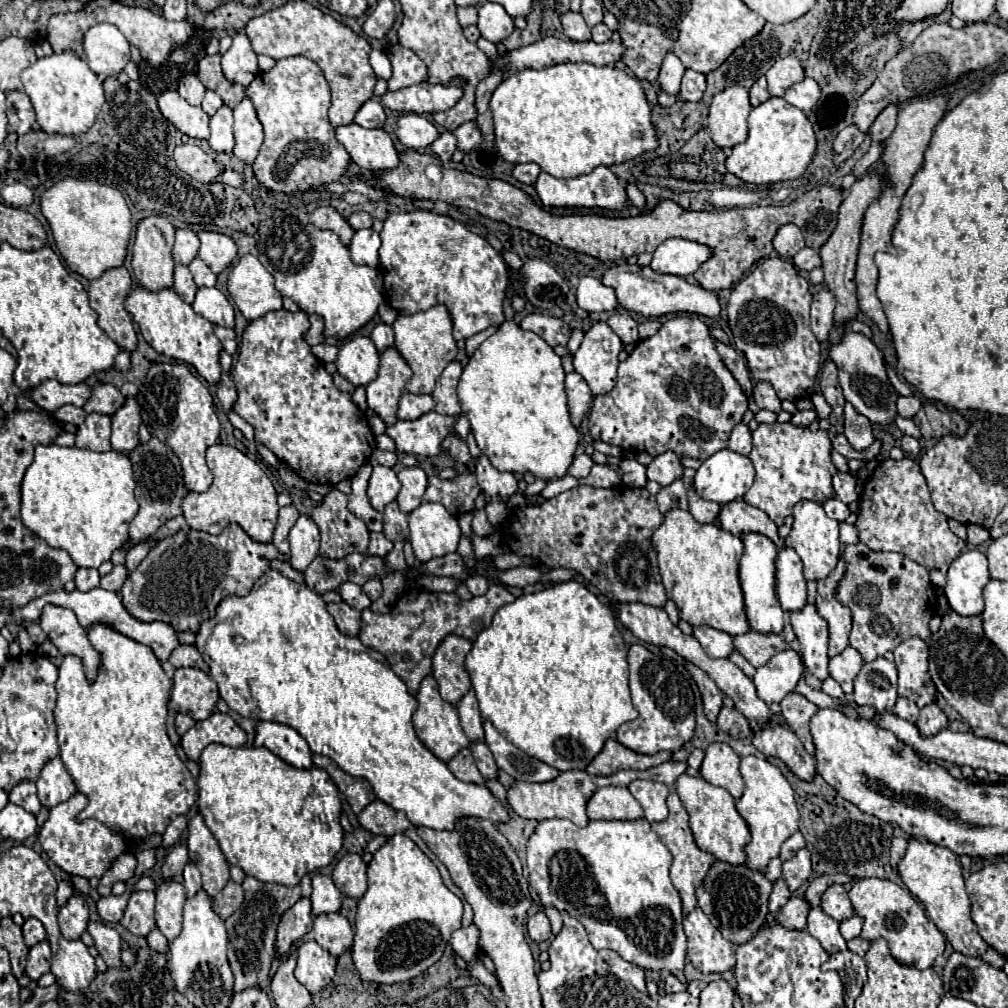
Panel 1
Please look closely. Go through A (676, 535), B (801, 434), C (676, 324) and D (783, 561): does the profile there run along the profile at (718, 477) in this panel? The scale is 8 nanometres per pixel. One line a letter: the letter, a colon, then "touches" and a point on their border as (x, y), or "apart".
A: apart
B: touches (753, 477)
C: touches (714, 452)
D: apart

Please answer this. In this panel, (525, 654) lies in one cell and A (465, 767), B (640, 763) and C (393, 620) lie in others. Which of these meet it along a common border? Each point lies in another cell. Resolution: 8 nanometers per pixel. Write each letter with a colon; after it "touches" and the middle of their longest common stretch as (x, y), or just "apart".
A: apart
B: touches (599, 751)
C: touches (492, 618)

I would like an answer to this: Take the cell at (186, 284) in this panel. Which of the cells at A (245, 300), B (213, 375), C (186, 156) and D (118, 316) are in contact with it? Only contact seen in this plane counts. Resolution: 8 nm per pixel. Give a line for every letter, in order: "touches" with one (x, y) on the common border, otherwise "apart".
A: apart
B: touches (181, 297)
C: apart
D: apart

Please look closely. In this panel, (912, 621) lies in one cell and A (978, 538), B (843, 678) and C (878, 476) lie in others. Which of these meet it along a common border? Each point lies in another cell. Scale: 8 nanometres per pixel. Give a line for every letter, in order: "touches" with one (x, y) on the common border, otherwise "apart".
A: apart
B: touches (858, 651)
C: touches (897, 552)

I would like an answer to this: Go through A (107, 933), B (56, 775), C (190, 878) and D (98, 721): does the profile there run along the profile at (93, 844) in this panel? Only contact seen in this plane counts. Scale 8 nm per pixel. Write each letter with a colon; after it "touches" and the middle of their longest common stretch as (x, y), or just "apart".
A: apart
B: touches (63, 801)
C: apart
D: touches (98, 820)

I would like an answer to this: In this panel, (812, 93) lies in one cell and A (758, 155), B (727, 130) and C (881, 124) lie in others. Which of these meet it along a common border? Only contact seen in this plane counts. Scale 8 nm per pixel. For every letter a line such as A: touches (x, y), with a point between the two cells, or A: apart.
A: touches (794, 106)
B: apart
C: apart

